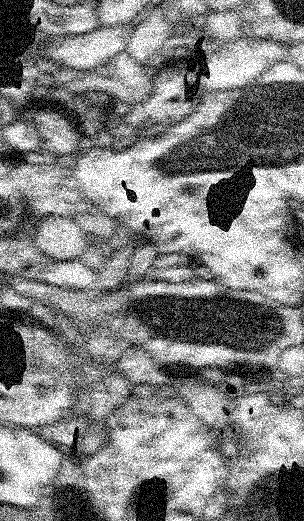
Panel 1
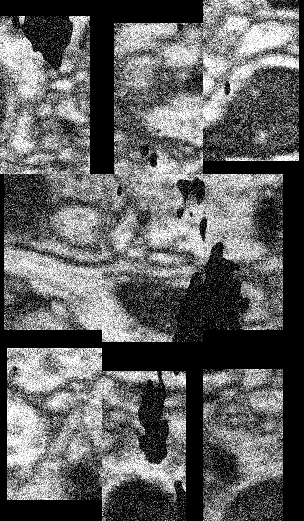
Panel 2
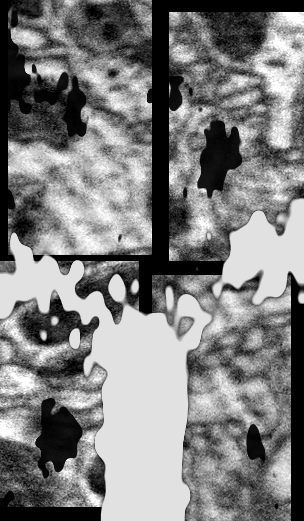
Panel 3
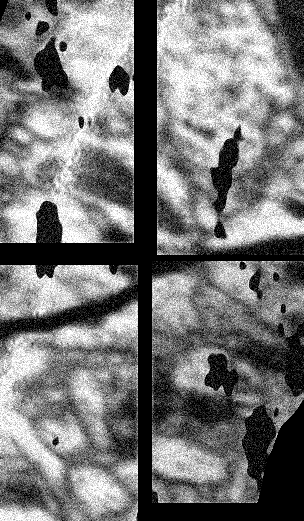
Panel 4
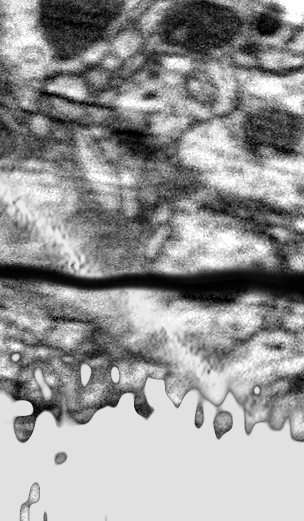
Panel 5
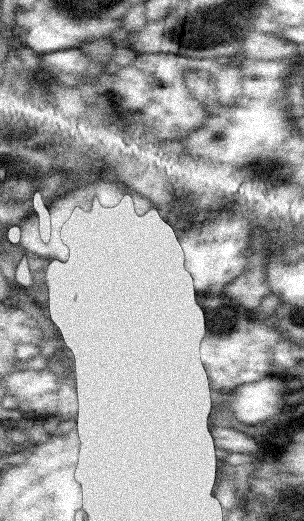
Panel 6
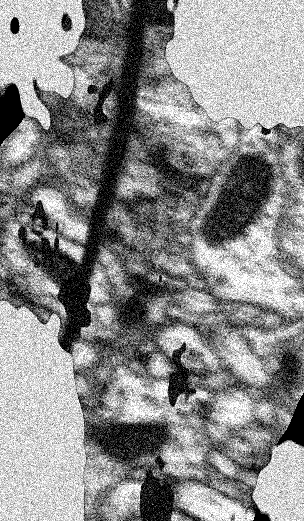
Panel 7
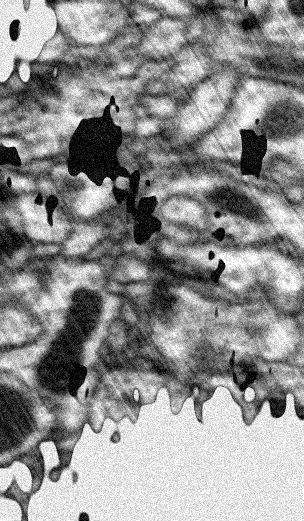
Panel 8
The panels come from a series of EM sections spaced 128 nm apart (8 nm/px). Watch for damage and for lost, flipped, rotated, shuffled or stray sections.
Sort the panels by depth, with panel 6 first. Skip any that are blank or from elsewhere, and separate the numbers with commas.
6, 5, 3, 2, 1, 4, 8, 7

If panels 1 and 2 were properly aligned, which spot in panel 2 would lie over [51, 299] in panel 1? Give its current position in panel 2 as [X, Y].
[58, 277]

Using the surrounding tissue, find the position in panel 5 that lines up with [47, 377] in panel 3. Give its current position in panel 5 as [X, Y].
[236, 354]

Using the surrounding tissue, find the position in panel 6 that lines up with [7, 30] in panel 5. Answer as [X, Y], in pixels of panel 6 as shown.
[4, 8]

